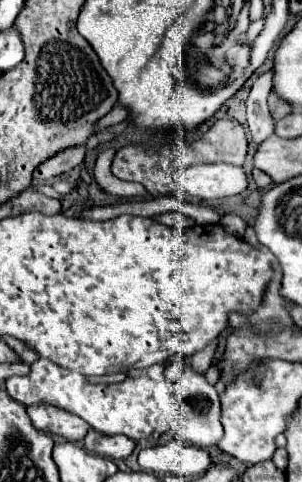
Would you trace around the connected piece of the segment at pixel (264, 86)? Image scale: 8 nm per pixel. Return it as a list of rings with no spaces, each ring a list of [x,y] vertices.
[[[271,71],[263,73],[247,99],[247,125],[255,143],[255,149],[273,133],[273,119],[267,109],[267,97],[271,93]]]

